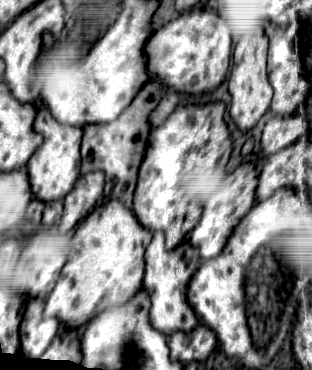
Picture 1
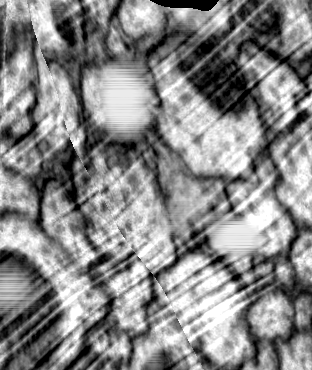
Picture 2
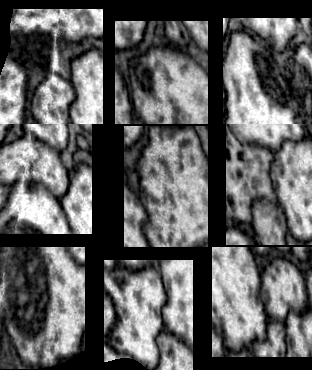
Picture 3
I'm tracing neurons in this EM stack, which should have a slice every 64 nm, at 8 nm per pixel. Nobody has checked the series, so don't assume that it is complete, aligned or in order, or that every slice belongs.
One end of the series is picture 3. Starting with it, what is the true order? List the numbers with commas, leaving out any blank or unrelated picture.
3, 1, 2

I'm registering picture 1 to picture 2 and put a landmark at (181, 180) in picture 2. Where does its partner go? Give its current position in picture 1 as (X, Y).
(120, 124)

